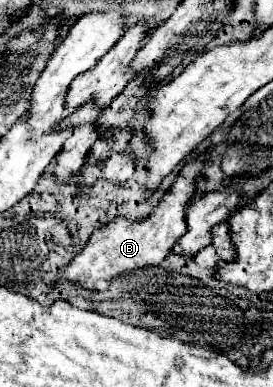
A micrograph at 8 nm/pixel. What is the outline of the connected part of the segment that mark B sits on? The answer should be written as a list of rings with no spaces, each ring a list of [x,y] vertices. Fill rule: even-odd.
[[[205,157],[189,161],[183,167],[183,171],[179,173],[179,177],[175,179],[173,187],[165,193],[165,197],[161,199],[161,203],[157,205],[157,209],[153,211],[151,217],[147,217],[139,223],[129,223],[127,219],[117,217],[111,223],[107,223],[107,227],[95,231],[95,235],[91,235],[91,239],[87,241],[83,251],[77,257],[73,257],[71,263],[59,271],[59,275],[55,277],[55,283],[71,281],[75,285],[81,285],[83,289],[97,291],[97,285],[95,285],[97,281],[111,281],[133,269],[161,265],[161,261],[171,253],[175,241],[185,231],[183,215],[193,197],[195,179],[201,173],[203,165],[205,165]]]

